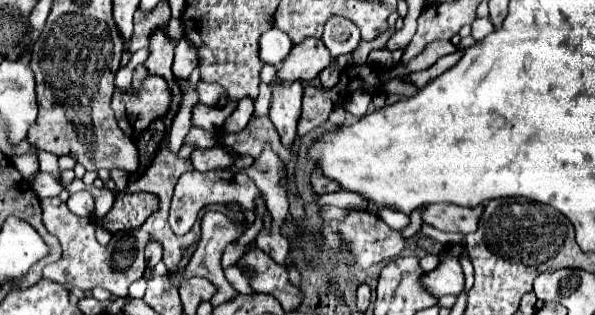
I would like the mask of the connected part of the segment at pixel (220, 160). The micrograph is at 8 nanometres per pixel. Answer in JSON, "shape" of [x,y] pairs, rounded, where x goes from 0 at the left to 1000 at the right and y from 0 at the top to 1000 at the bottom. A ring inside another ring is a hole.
{"shape":[[[361,460],[358,473],[328,473],[321,486],[321,517],[331,543],[361,543],[361,537],[378,537],[392,524],[395,498],[385,486],[378,467]]]}

